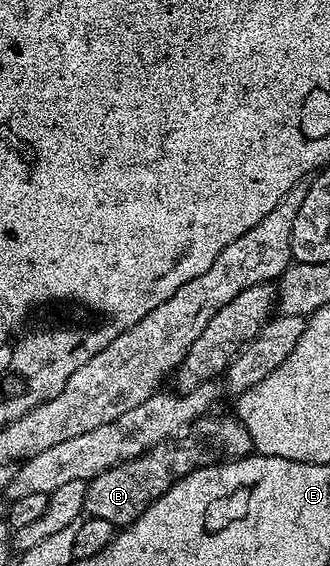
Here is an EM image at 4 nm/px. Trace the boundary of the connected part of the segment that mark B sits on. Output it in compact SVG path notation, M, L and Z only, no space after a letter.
M208 415L199 418L190 426L186 435L180 435L170 441L162 441L148 453L114 465L101 475L87 482L87 494L83 504L87 517L109 519L116 527L132 525L153 502L160 500L164 493L170 493L173 486L179 484L182 477L189 477L197 469L209 469L219 462L242 461L253 453L249 431L234 415L215 417Z

